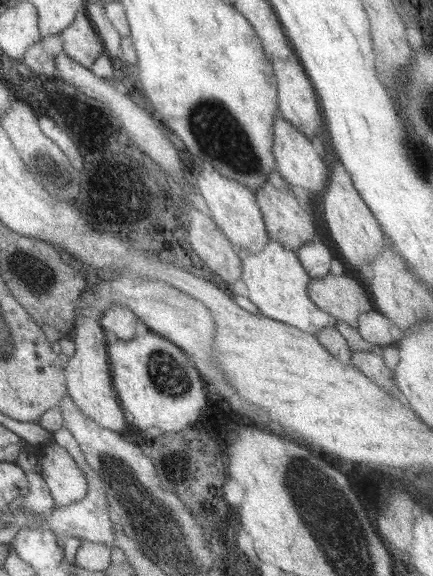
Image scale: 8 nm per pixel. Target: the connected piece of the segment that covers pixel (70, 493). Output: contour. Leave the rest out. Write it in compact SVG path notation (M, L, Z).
M52 441L41 446L40 463L40 473L50 488L54 507L78 502L88 492L82 470L58 443Z

